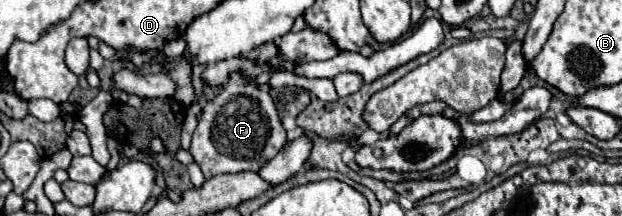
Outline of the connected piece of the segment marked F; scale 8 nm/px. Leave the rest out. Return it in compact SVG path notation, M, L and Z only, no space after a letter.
M233 75L233 79L221 89L221 95L205 105L189 151L199 163L205 179L211 179L221 173L259 171L283 149L283 145L285 129L279 121L273 99L269 97L269 87L255 87L251 85L251 79Z

